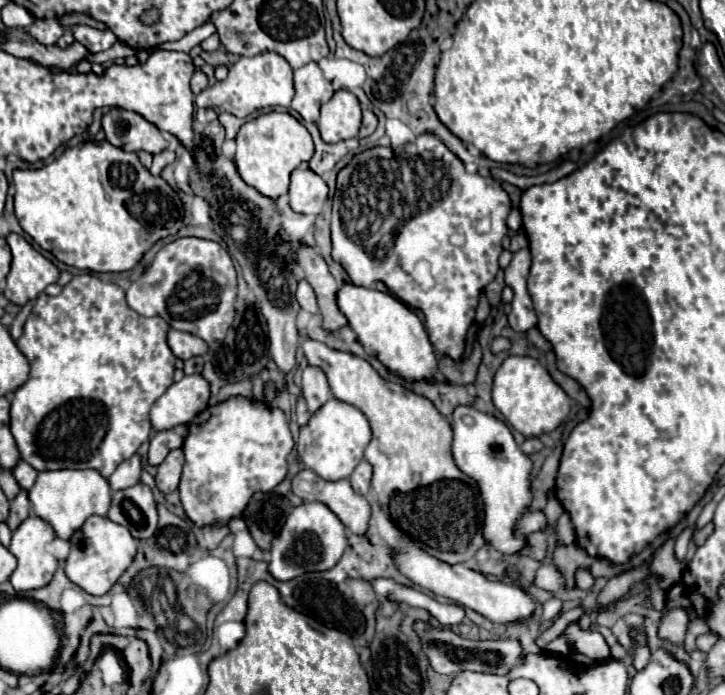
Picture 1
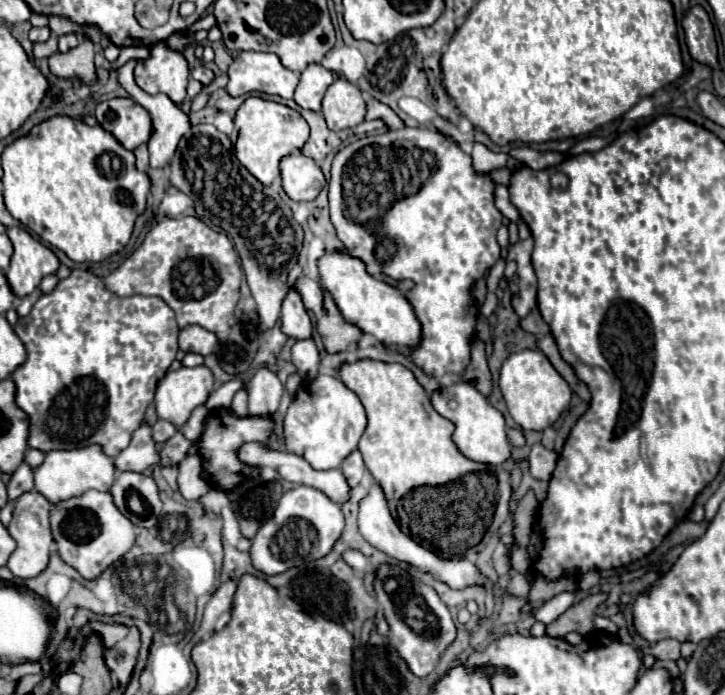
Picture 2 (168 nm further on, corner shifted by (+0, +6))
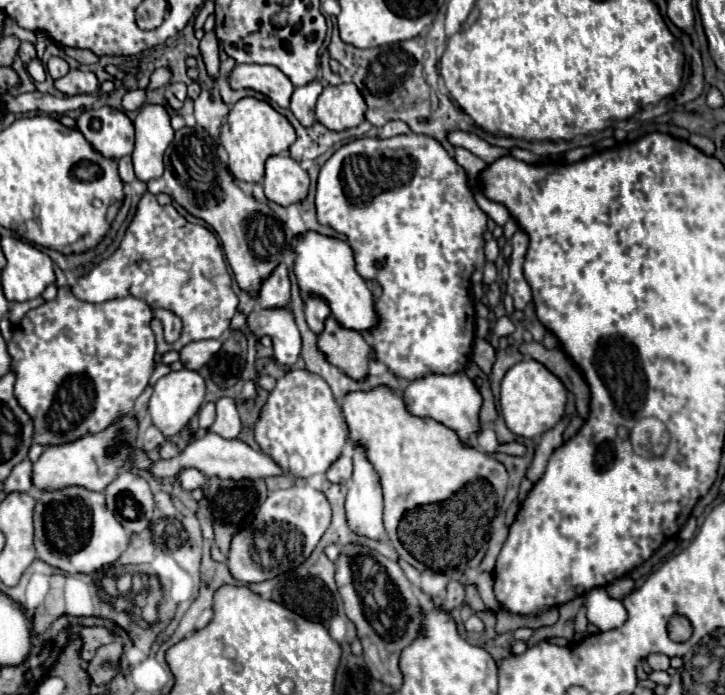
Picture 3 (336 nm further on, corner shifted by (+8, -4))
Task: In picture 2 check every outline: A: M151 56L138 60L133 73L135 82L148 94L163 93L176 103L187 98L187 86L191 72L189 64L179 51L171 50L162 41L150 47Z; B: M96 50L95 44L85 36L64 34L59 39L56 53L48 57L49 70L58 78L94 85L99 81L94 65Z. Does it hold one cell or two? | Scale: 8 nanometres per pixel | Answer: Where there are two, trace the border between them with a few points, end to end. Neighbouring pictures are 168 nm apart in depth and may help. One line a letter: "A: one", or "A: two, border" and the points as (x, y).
A: one
B: two, border (79, 37), (78, 43), (74, 47), (65, 52), (56, 51)

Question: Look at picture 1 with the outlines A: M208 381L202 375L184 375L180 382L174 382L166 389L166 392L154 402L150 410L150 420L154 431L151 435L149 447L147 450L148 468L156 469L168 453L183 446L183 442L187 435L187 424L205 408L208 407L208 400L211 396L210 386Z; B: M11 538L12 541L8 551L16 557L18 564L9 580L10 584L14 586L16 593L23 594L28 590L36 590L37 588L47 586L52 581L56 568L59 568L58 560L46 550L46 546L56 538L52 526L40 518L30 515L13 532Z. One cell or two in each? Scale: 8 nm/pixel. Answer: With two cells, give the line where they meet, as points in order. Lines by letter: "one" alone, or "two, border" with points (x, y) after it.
A: two, border (186, 425), (181, 423), (168, 429), (154, 432)
B: one

